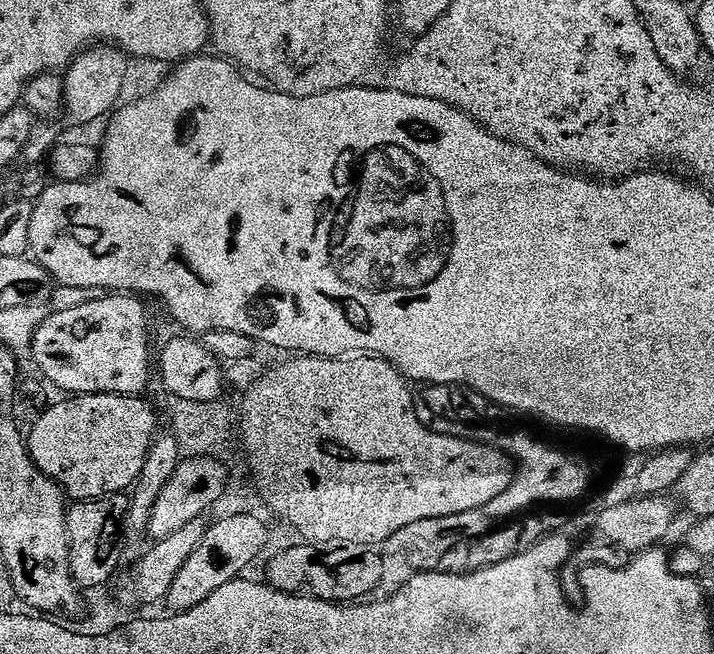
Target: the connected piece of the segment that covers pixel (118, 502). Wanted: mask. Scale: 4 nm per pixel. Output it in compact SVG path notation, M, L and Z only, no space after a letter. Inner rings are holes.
M117 494L93 500L77 500L69 507L70 570L81 589L100 588L103 584L113 583L117 575L116 567L120 564L120 546L122 547L124 519L127 516L128 506L129 497Z

